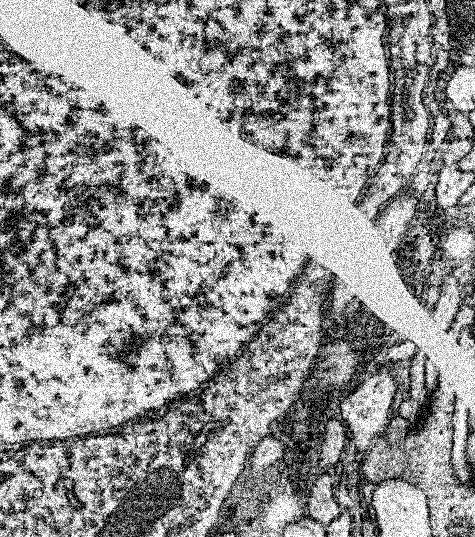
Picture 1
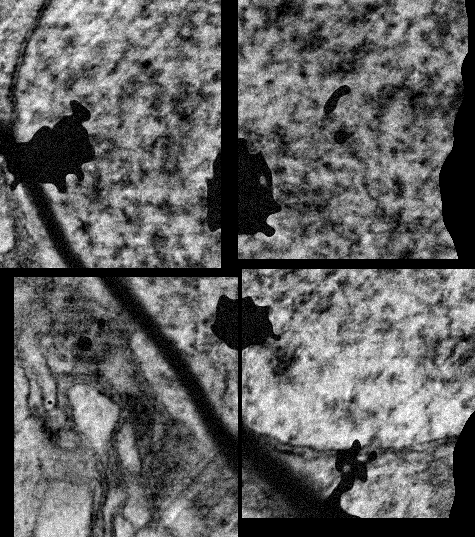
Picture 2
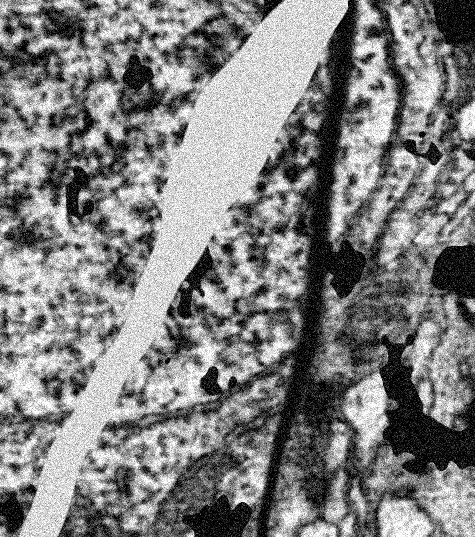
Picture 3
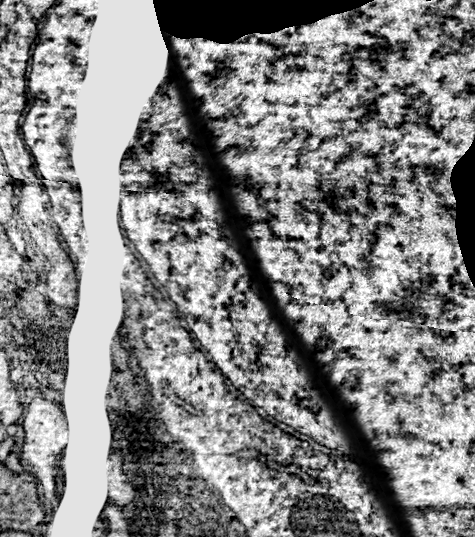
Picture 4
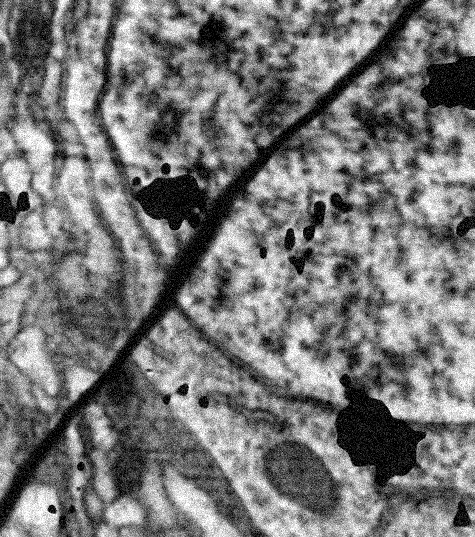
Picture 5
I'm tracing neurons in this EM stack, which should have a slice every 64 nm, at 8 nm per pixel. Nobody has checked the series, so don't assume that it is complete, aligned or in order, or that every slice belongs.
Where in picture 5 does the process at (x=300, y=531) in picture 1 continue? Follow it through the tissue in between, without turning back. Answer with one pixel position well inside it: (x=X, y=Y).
(x=125, y=512)

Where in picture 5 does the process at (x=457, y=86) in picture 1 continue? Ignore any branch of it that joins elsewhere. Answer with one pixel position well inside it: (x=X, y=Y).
(x=38, y=147)

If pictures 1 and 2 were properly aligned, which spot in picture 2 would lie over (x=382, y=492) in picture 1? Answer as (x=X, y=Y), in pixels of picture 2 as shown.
(x=83, y=488)

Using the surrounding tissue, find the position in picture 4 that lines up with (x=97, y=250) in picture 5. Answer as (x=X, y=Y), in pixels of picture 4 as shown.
(x=56, y=277)

